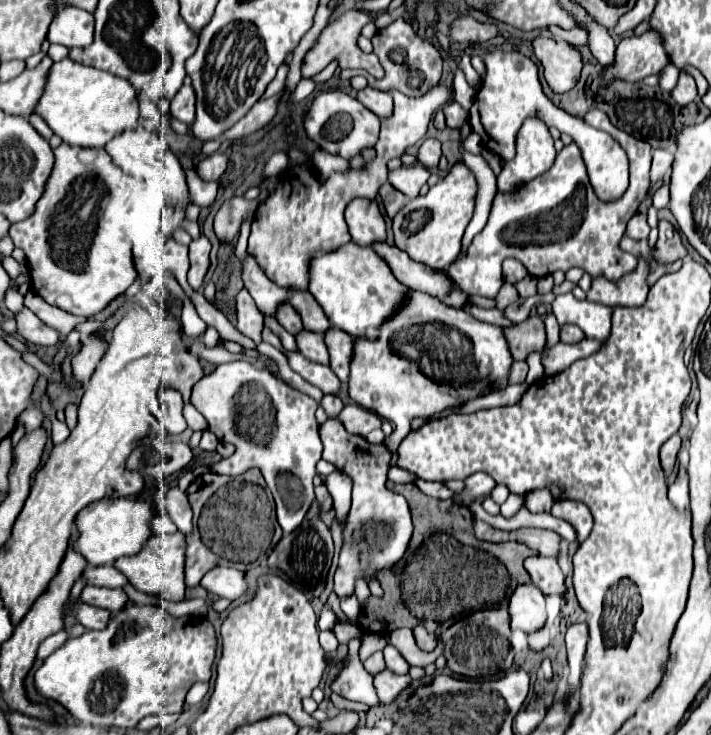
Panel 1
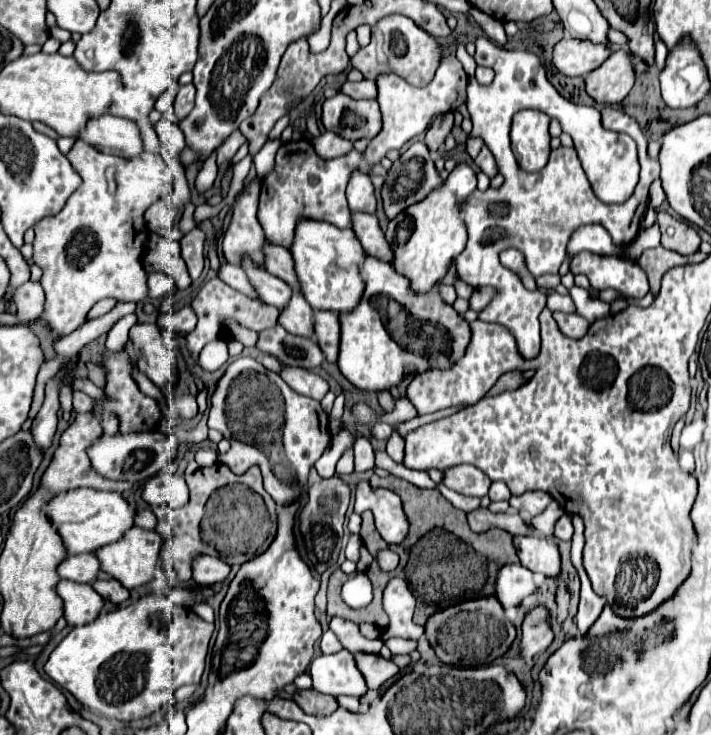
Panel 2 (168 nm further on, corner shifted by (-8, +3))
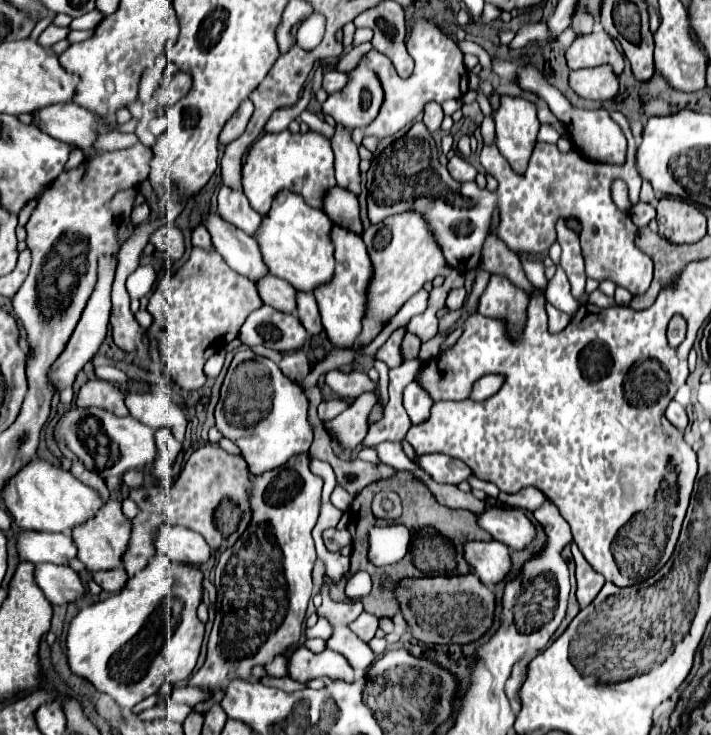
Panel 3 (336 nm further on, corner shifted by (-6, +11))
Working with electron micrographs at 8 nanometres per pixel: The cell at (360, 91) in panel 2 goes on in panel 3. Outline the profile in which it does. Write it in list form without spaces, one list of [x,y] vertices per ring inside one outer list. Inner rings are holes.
[[[328,69],[326,73],[324,73],[324,83],[322,83],[322,87],[328,91],[328,93],[336,93],[336,91],[340,91],[340,89],[344,89],[344,85],[350,81],[350,77],[346,75],[346,73],[340,73],[340,71],[336,71],[336,69]]]

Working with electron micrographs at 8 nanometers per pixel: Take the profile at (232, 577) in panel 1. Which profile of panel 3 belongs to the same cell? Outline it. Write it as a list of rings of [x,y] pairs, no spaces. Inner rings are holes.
[[[162,525],[156,535],[156,547],[160,553],[168,555],[170,561],[202,567],[212,557],[212,551],[204,537],[186,527]]]

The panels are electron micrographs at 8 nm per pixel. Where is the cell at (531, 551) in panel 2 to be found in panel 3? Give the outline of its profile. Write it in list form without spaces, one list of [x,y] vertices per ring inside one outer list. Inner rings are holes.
[[[492,507],[478,515],[478,523],[496,541],[508,545],[514,551],[522,551],[536,541],[536,527],[522,509]]]

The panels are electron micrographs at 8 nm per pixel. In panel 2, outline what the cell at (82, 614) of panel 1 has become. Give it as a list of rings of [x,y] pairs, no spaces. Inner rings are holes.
[[[60,579],[54,589],[64,603],[64,619],[68,625],[86,625],[100,615],[104,605],[102,597],[88,583]]]

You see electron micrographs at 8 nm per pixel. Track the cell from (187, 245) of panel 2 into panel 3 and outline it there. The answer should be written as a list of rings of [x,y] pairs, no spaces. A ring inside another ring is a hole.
[[[164,225],[160,227],[152,237],[150,241],[156,245],[158,251],[166,253],[168,257],[172,257],[174,261],[182,259],[184,253],[186,253],[186,247],[184,247],[184,233],[178,225]]]

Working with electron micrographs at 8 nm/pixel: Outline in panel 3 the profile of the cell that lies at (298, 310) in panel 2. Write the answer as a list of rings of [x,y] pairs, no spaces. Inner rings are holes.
[[[266,275],[258,281],[258,293],[262,301],[282,313],[294,313],[296,315],[296,289],[288,285],[286,281],[280,281],[274,275]]]

